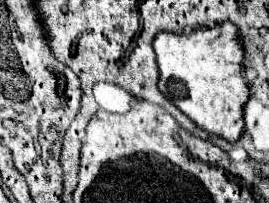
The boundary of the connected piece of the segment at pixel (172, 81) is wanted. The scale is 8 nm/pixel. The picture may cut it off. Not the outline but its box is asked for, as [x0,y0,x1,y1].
[153,21,251,143]

